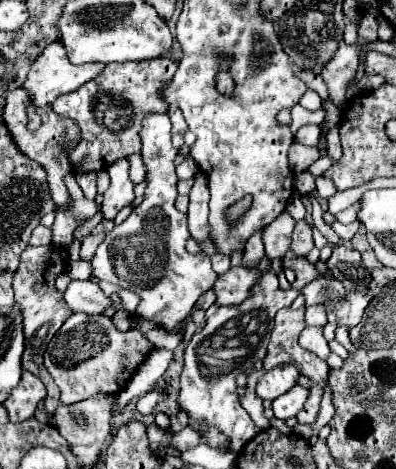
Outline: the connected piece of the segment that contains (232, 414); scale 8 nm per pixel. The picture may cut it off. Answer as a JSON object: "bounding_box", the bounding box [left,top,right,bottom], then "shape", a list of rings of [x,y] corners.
{"bounding_box":[178,274,298,452],"shape":[[[264,274],[254,288],[254,296],[240,306],[212,304],[206,310],[206,326],[198,330],[186,346],[178,404],[188,412],[190,420],[194,420],[200,430],[206,424],[218,426],[232,440],[232,452],[240,452],[242,446],[246,446],[246,442],[256,434],[254,422],[240,404],[236,378],[250,370],[256,360],[266,356],[274,314],[280,308],[290,306],[298,294],[298,290],[280,290],[276,274]]]}

